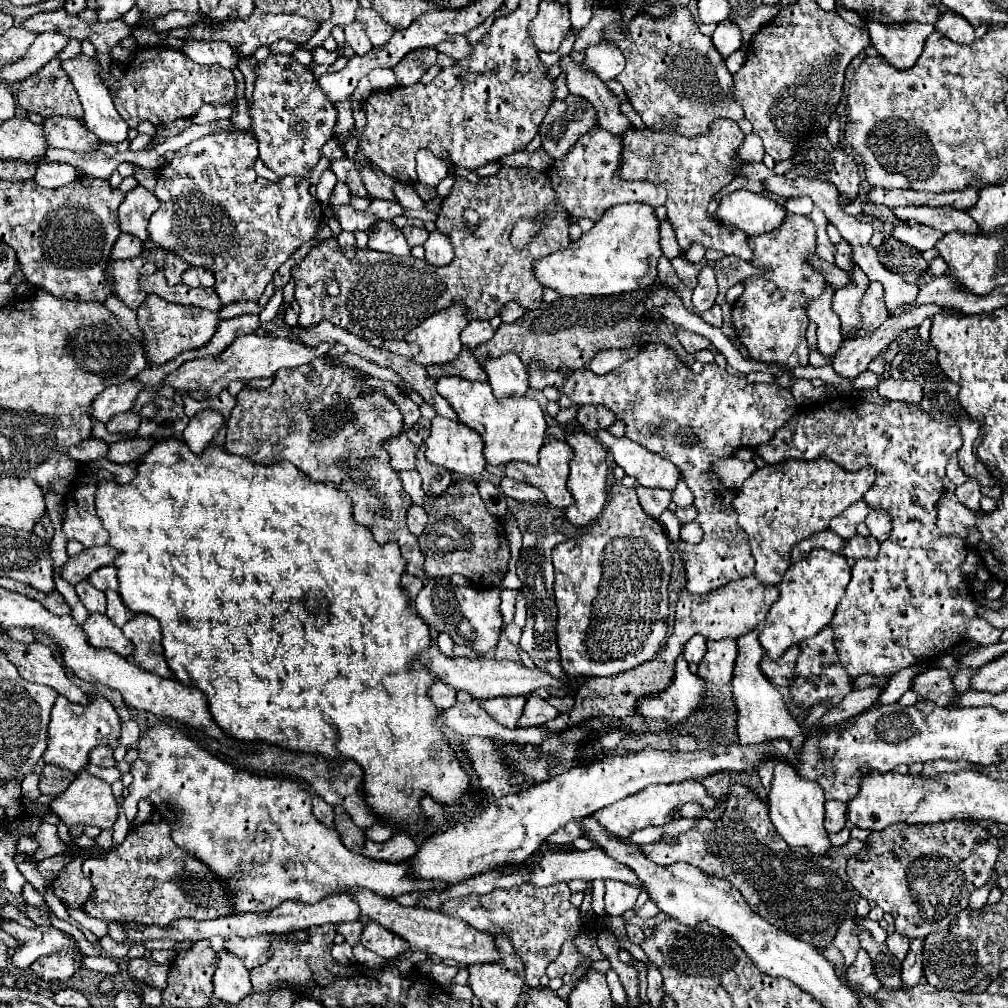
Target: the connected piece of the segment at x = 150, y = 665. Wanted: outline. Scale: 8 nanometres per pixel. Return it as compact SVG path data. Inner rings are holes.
M136 614L130 624L122 628L124 636L134 644L132 658L148 672L156 672L164 678L174 678L174 672L168 668L162 652L162 634L156 618L148 614Z

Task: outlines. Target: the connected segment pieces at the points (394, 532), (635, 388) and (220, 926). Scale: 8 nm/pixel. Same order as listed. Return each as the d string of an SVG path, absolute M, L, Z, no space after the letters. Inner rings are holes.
M316 358L304 366L280 370L274 376L274 384L266 390L242 388L236 396L236 406L228 418L226 450L236 456L246 456L252 462L270 464L270 462L292 462L298 470L306 472L308 478L320 482L332 482L340 492L352 500L352 516L360 526L366 526L374 532L376 538L396 538L402 558L408 564L408 574L418 576L426 584L424 574L424 556L418 546L418 538L408 532L406 512L412 506L410 496L402 490L398 472L388 466L388 454L384 454L384 440L398 436L402 432L402 416L396 412L396 404L384 400L382 396L364 396L360 392L360 382L356 376L362 376L354 368L330 366L326 358Z
M646 344L636 358L620 364L606 376L596 376L592 370L572 370L570 376L566 376L560 370L550 370L540 362L530 362L526 366L528 372L528 382L536 390L544 390L546 386L554 386L560 392L564 392L572 402L576 404L600 404L606 406L616 414L620 422L624 422L626 432L630 440L642 444L650 452L656 452L676 464L686 480L686 486L694 494L694 508L698 510L696 522L700 524L704 536L702 542L692 546L678 542L676 552L680 554L684 568L686 568L686 588L690 594L708 594L712 590L718 590L726 586L732 580L740 580L746 576L752 576L754 560L748 548L748 536L746 532L738 526L736 522L736 510L732 506L732 500L736 496L734 490L726 488L720 478L712 472L714 460L720 458L730 458L734 452L740 450L742 446L756 449L760 444L766 444L772 440L772 434L776 428L780 428L794 412L796 412L796 402L794 396L790 394L788 388L780 388L778 384L762 384L762 382L748 382L744 378L736 378L728 374L726 370L718 368L714 362L704 364L704 370L700 374L694 374L688 366L682 364L682 360L676 356L672 348L666 344Z
M334 894L328 896L316 904L304 904L304 902L284 902L280 904L280 908L268 910L268 912L246 912L246 914L234 914L234 916L226 916L226 918L216 918L216 920L206 920L206 922L196 922L196 920L176 920L176 924L172 924L170 928L142 928L138 924L128 924L126 932L128 932L128 940L126 944L142 944L144 940L150 938L174 938L176 942L182 940L206 940L210 936L222 936L222 938L230 938L230 936L256 936L256 934L284 934L290 930L308 930L310 926L320 926L320 924L340 924L340 922L352 922L358 920L360 908L356 904L356 900L352 898L352 894Z

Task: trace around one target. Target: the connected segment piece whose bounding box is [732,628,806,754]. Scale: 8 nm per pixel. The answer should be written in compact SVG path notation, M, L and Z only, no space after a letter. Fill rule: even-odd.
M760 628L738 638L738 658L736 658L734 676L732 676L732 688L734 688L736 708L738 708L740 744L746 746L746 744L758 744L758 742L770 742L770 740L788 740L792 750L798 754L802 748L800 744L804 744L806 736L802 726L788 714L782 694L764 678L764 674L758 668L764 656L764 650L758 642L758 632Z

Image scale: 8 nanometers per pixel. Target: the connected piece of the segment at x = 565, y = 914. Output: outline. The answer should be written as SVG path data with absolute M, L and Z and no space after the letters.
M560 882L546 888L538 888L534 884L520 884L508 890L496 888L484 896L464 896L448 900L446 904L442 904L442 912L448 916L462 918L476 930L488 932L492 936L506 932L514 942L516 954L524 962L526 984L536 988L546 966L558 958L562 944L568 938L576 938L582 928L580 910L570 904L570 894L572 892L568 888L568 882Z

